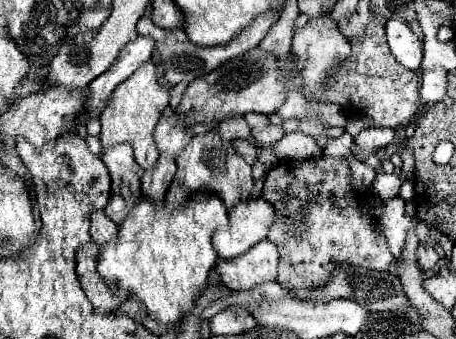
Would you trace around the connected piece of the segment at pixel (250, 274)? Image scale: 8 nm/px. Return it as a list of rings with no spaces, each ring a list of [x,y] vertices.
[[[265,239],[253,245],[249,251],[245,251],[245,255],[239,255],[235,259],[227,261],[219,257],[217,273],[221,277],[221,283],[233,291],[253,289],[259,283],[277,279],[277,263],[279,263],[279,253],[275,243]]]

